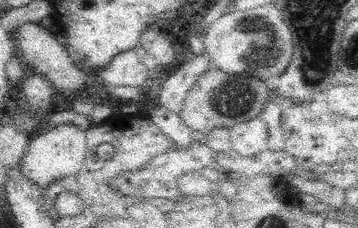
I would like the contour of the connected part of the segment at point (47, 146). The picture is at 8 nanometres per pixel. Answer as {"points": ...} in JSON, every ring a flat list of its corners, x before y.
{"points":[[72,124,57,125,55,129,42,131,30,138,29,146,22,156,19,168,24,177,44,190,48,185,52,185,56,179,76,175,88,156,87,151,87,131]]}

